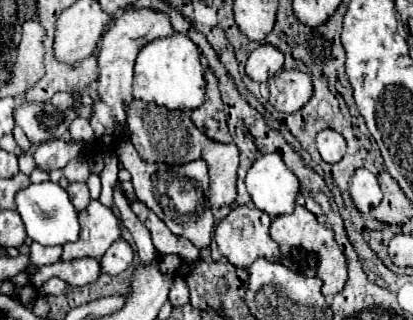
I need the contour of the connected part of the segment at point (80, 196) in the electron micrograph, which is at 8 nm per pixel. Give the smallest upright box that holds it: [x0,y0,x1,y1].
[67,182,91,212]

